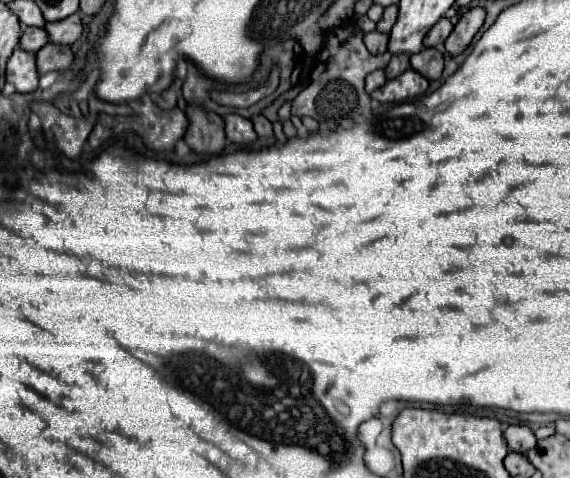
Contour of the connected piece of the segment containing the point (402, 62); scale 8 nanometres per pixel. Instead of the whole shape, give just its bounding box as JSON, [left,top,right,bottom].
[386,54,410,78]

